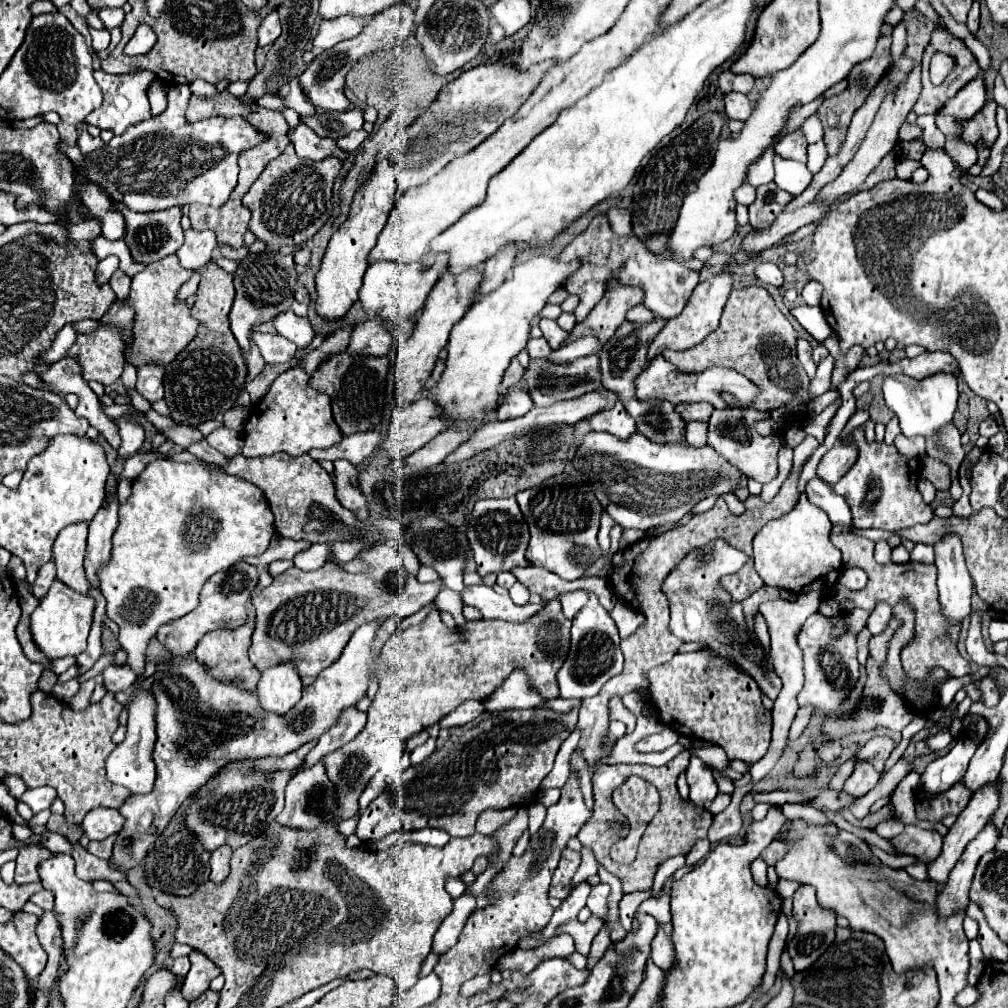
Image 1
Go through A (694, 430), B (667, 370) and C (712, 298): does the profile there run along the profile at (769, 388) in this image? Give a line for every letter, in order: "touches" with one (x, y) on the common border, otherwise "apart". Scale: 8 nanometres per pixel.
A: apart
B: touches (712, 368)
C: touches (708, 334)

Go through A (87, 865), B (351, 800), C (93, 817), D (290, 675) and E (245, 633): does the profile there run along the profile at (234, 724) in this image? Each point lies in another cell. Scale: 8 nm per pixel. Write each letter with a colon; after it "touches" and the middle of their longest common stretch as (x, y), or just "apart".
A: touches (116, 869)
B: touches (382, 658)
C: touches (124, 819)
D: touches (275, 713)
E: touches (207, 672)

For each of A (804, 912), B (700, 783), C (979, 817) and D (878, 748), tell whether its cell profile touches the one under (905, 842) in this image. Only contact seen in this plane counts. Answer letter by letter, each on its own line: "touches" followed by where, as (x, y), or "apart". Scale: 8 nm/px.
A: apart
B: apart
C: touches (939, 853)
D: apart

